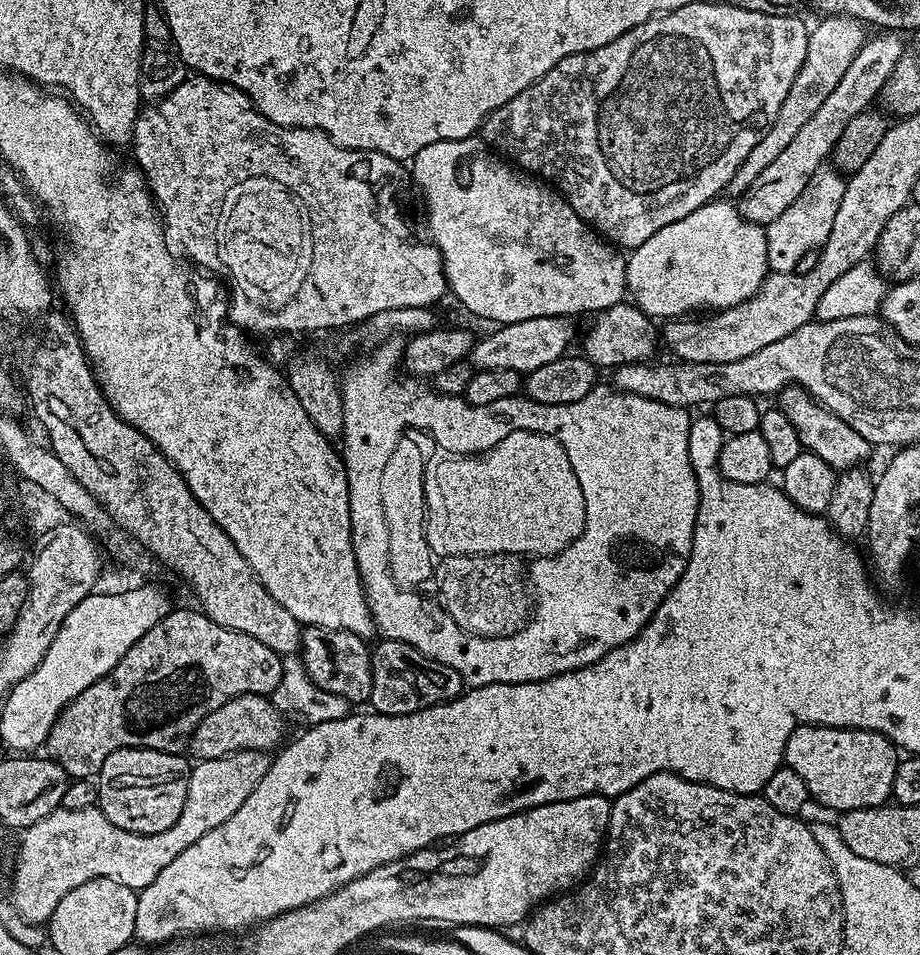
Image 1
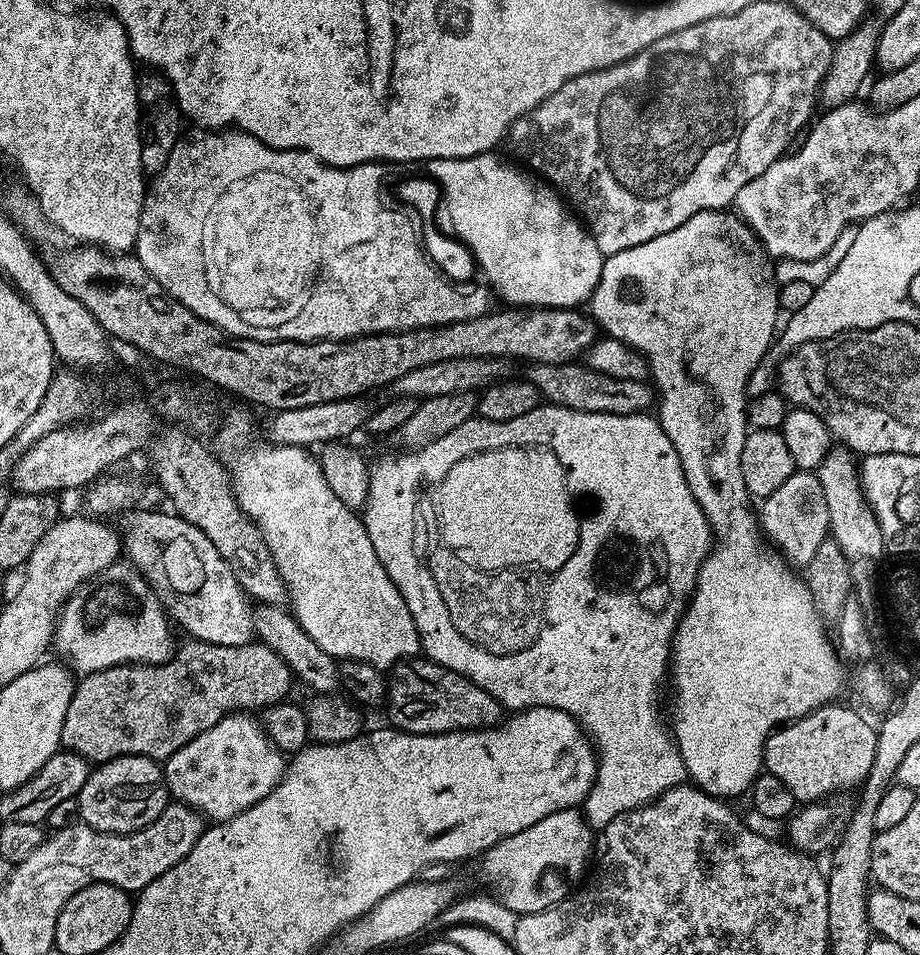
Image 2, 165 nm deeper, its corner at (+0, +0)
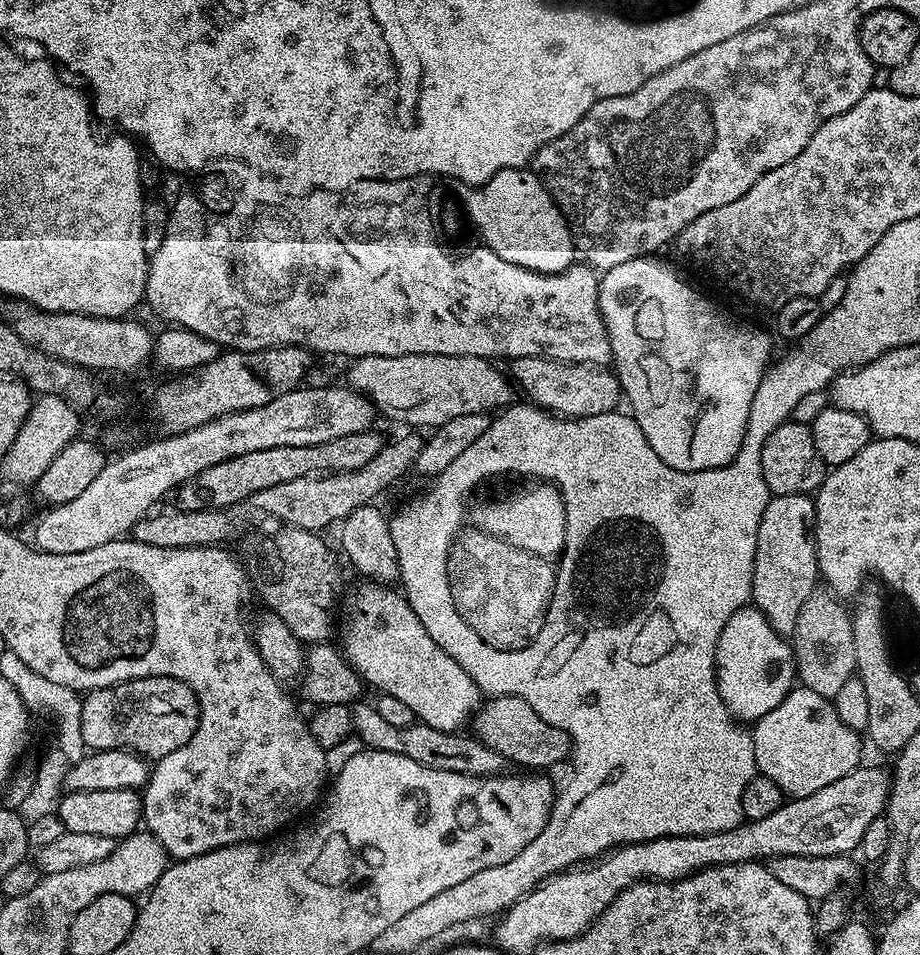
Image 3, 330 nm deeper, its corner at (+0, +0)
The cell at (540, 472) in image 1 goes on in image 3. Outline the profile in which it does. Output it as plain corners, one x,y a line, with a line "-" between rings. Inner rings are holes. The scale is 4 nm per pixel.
536,482
534,486
520,490
502,502
487,503
483,514
485,527
508,536
512,542
532,548
540,554
552,554
563,550
565,544
565,502
555,485

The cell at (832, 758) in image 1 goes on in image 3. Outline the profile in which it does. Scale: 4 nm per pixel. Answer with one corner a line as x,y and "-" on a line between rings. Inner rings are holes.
803,686
793,687
770,714
751,725
750,731
757,773
770,778
788,798
814,794
822,786
846,778
846,774
862,764
861,733
838,718
836,705
829,697
814,694
814,690

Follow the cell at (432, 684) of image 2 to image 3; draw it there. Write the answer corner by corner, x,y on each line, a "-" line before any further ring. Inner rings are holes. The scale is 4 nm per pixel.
493,696
483,701
478,715
471,721
471,731
490,750
498,750
509,765
521,764
524,770
548,770
569,759
572,740
558,726
550,726
517,696

